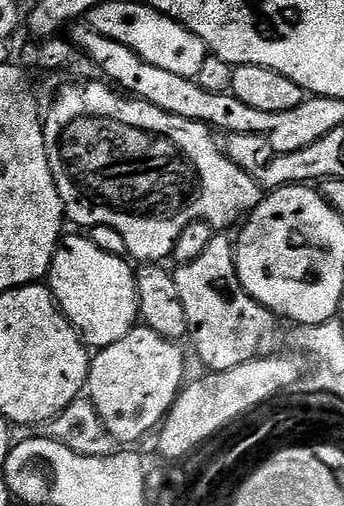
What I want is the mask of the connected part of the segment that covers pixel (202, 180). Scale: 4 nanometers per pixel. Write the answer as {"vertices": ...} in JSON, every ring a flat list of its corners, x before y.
{"vertices":[[98,81,68,86,44,117,52,175,71,222,85,227,116,227,124,235,128,254,135,262,162,263,173,254,180,231,194,221,206,221,215,231,222,231,225,225,237,226,262,202,264,190,255,174,228,159,209,125,168,115,160,107,131,99,117,88]]}

